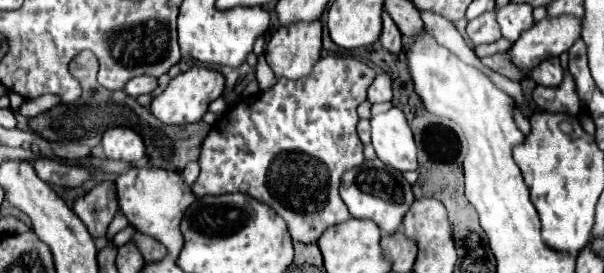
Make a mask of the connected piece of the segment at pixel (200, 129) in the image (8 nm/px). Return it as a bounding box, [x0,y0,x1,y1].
[30,51,210,173]

